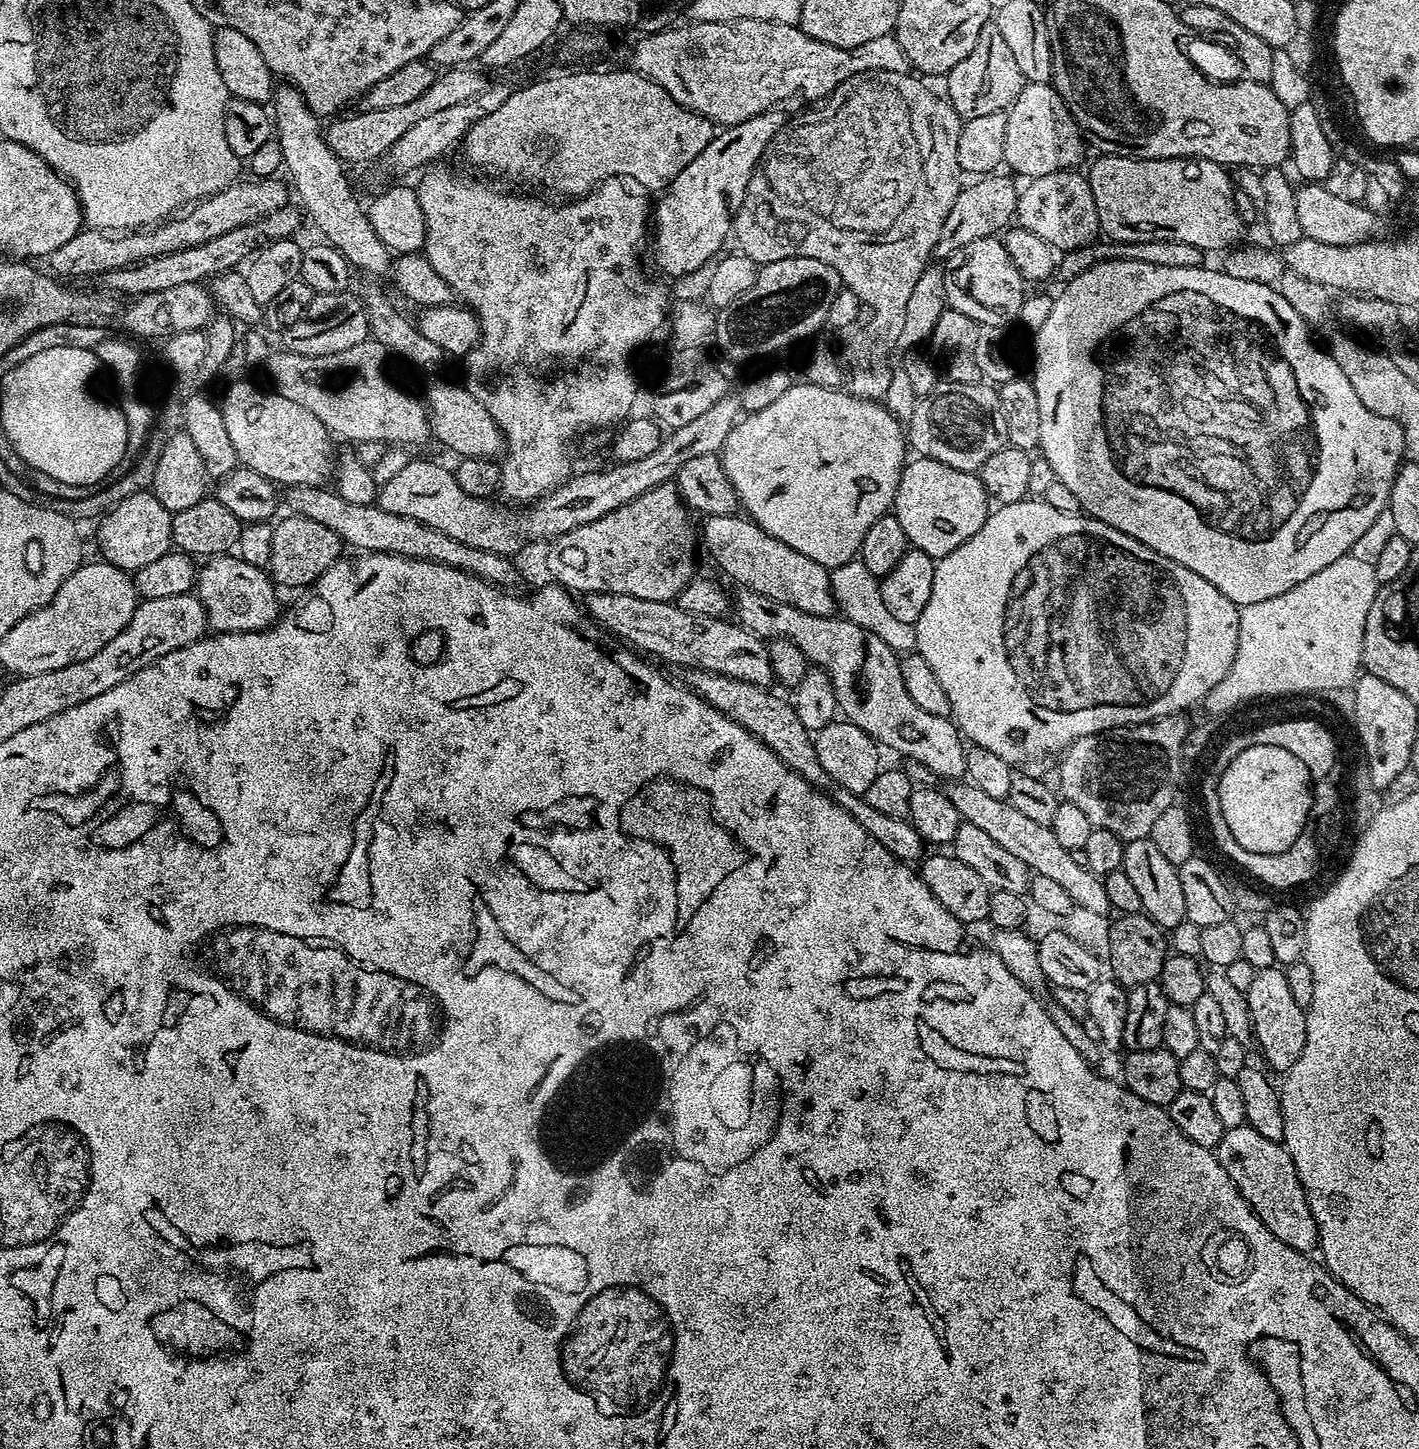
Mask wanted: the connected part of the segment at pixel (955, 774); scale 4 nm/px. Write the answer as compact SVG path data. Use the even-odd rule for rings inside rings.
M747 590L741 591L734 600L734 616L739 623L748 628L755 636L761 638L783 638L792 640L798 650L802 650L809 665L818 667L830 678L834 686L834 694L839 711L843 719L849 720L854 726L866 730L877 745L885 749L893 748L896 752L902 752L906 756L925 764L930 771L938 776L952 776L948 778L960 778L965 775L966 766L966 740L959 728L949 717L930 714L910 698L906 690L906 682L902 680L900 669L900 656L878 634L870 634L862 626L845 620L839 615L820 616L808 614L806 610L798 606L790 606L786 602L778 602L778 598L770 598L766 594L758 594Z

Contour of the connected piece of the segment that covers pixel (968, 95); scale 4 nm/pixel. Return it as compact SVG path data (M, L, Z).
M994 22L982 26L982 34L978 34L978 42L974 42L974 50L958 62L946 74L948 92L946 99L960 116L961 121L978 118L981 114L1007 113L1012 103L1022 94L1026 83L1022 70L1012 51L1006 47L1005 40Z

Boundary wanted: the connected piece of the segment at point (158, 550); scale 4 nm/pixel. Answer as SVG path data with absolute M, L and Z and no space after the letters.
M144 491L125 498L117 505L109 507L108 513L100 520L96 540L105 561L129 574L136 573L142 566L150 566L157 558L162 558L173 547L172 513L158 502L151 491Z

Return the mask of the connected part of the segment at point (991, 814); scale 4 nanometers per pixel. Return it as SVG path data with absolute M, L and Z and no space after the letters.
M970 782L949 784L952 785L947 785L946 791L950 802L958 806L961 821L979 826L986 835L994 838L994 842L998 842L998 846L1004 847L1009 854L1015 854L1035 875L1059 882L1066 889L1066 894L1070 894L1073 905L1086 907L1087 910L1100 915L1109 915L1112 903L1110 898L1106 898L1103 879L1095 876L1088 869L1087 864L1079 864L1074 862L1074 858L1070 858L1070 850L1066 850L1066 846L1061 846L1058 838L1054 838L1054 830L1051 826L1032 821L1029 817L1023 816L1019 810L1014 810L1014 806L1010 806L1007 800L990 798L990 794L978 790L978 786Z

